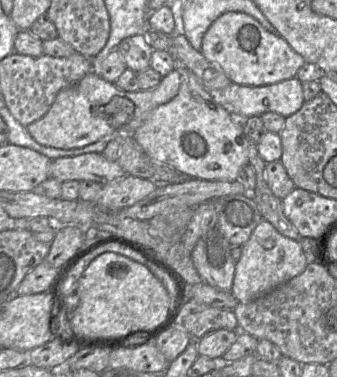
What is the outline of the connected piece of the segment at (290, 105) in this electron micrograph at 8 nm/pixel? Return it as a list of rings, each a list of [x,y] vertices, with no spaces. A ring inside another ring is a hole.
[[[297,78],[264,86],[245,86],[230,83],[226,88],[210,92],[212,97],[229,113],[234,113],[239,118],[261,116],[266,112],[276,112],[284,117],[296,113],[304,104],[302,82]]]

